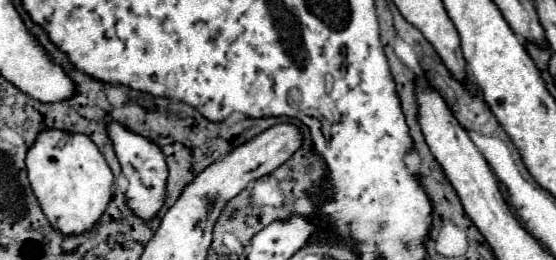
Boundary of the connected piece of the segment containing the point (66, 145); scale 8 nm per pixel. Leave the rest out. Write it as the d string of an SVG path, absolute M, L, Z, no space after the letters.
M56 128L40 132L26 152L26 170L44 216L66 236L90 230L112 200L112 170L108 168L98 146L86 134L60 132Z

